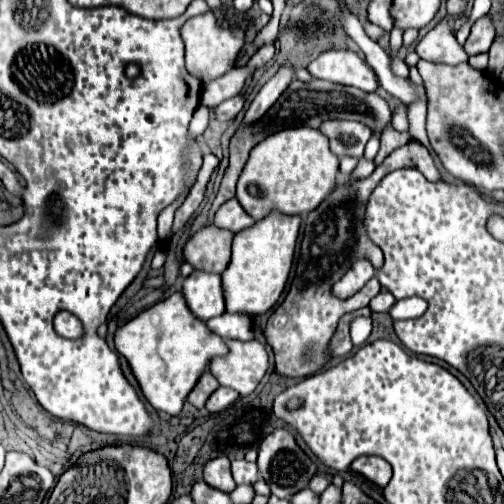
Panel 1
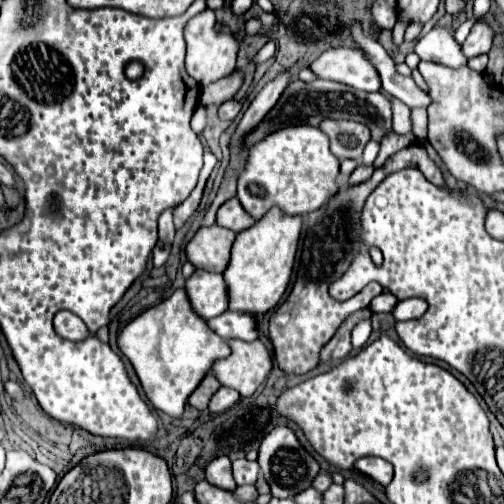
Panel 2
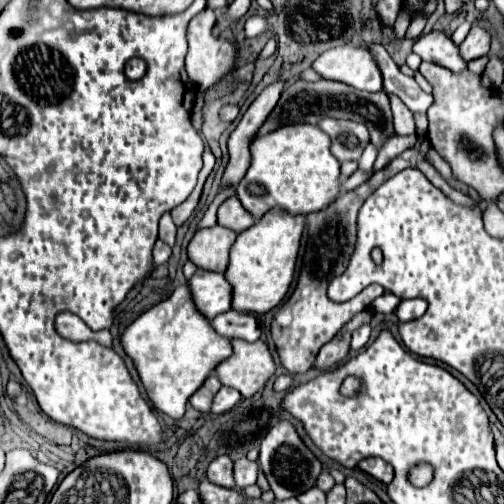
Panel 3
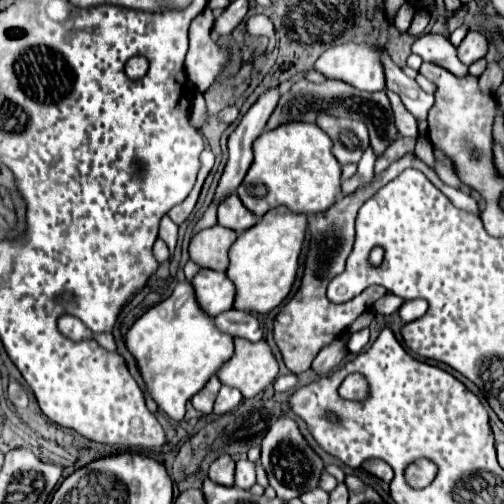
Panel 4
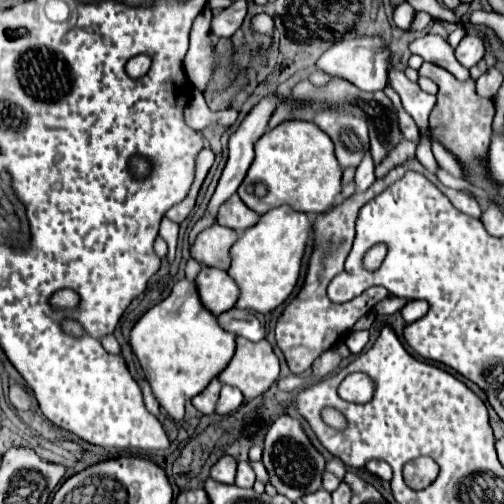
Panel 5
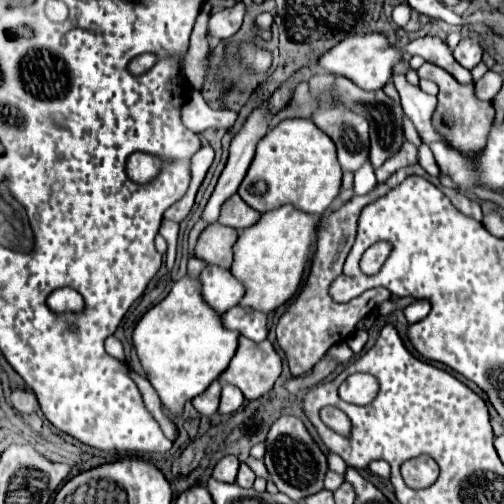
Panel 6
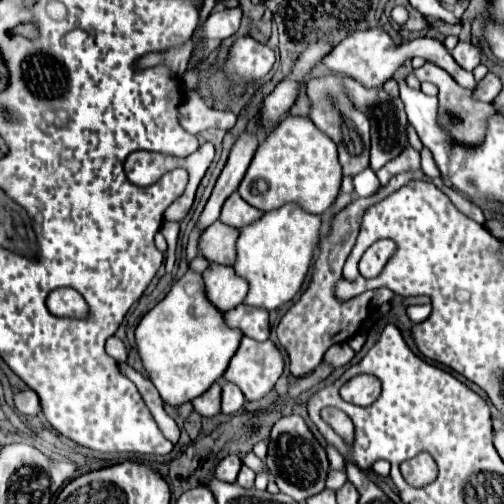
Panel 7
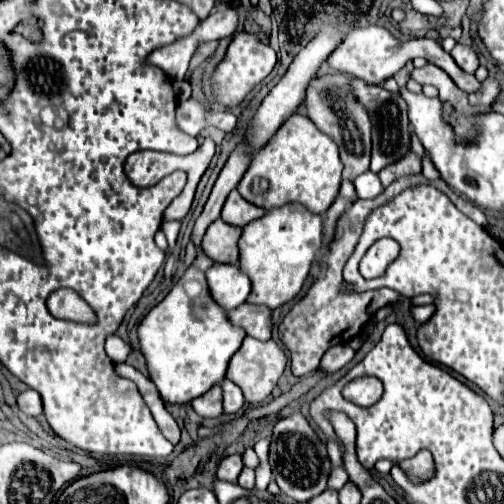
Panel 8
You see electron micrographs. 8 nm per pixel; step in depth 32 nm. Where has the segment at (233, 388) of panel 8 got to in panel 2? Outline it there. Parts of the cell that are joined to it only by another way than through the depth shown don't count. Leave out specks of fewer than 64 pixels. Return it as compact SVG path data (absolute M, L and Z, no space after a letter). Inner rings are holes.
M222 386L222 388L212 396L212 402L208 404L208 410L214 412L214 414L220 414L220 412L228 410L232 404L236 404L238 398L240 398L240 394L238 394L236 390Z

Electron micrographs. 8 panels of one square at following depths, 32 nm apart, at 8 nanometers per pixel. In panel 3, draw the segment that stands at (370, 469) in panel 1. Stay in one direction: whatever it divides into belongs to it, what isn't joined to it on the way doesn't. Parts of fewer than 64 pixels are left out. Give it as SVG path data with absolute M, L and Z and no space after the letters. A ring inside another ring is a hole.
M366 458L358 462L358 468L370 476L374 476L376 480L388 484L392 480L392 466L380 458Z

